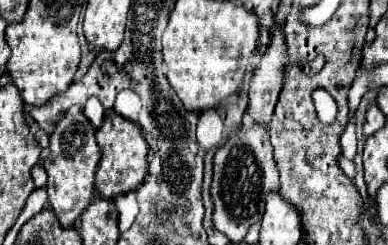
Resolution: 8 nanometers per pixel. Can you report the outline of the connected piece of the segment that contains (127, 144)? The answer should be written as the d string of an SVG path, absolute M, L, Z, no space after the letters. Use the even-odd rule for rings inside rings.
M109 112L105 116L103 126L97 130L97 144L103 152L95 172L95 190L99 192L99 196L105 200L111 200L117 194L137 190L147 174L147 152L149 152L149 146L143 138L141 128L135 122L129 122L117 116L115 112Z

